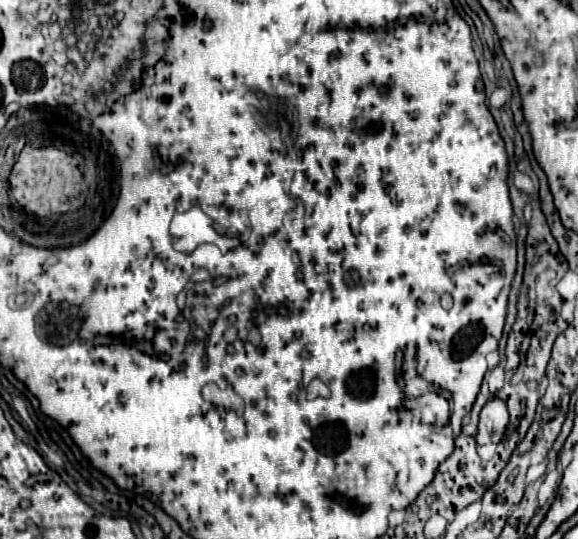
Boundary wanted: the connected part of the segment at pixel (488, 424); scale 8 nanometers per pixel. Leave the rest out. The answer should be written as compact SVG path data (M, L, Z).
M491 398L479 414L479 432L475 436L477 444L489 444L489 442L497 444L503 438L507 422L509 422L509 412L505 400Z

